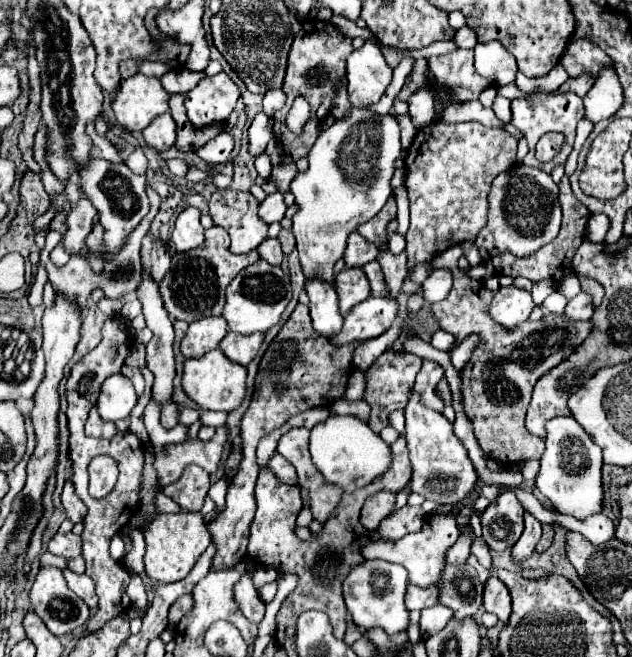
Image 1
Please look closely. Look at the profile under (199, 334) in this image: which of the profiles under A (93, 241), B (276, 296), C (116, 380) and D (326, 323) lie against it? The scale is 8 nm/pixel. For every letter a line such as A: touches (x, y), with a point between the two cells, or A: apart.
A: apart
B: touches (225, 322)
C: apart
D: apart

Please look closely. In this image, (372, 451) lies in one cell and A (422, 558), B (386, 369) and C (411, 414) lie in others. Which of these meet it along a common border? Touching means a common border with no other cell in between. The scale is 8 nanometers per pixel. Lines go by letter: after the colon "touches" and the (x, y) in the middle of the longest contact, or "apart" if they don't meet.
A: apart
B: touches (370, 428)
C: apart

